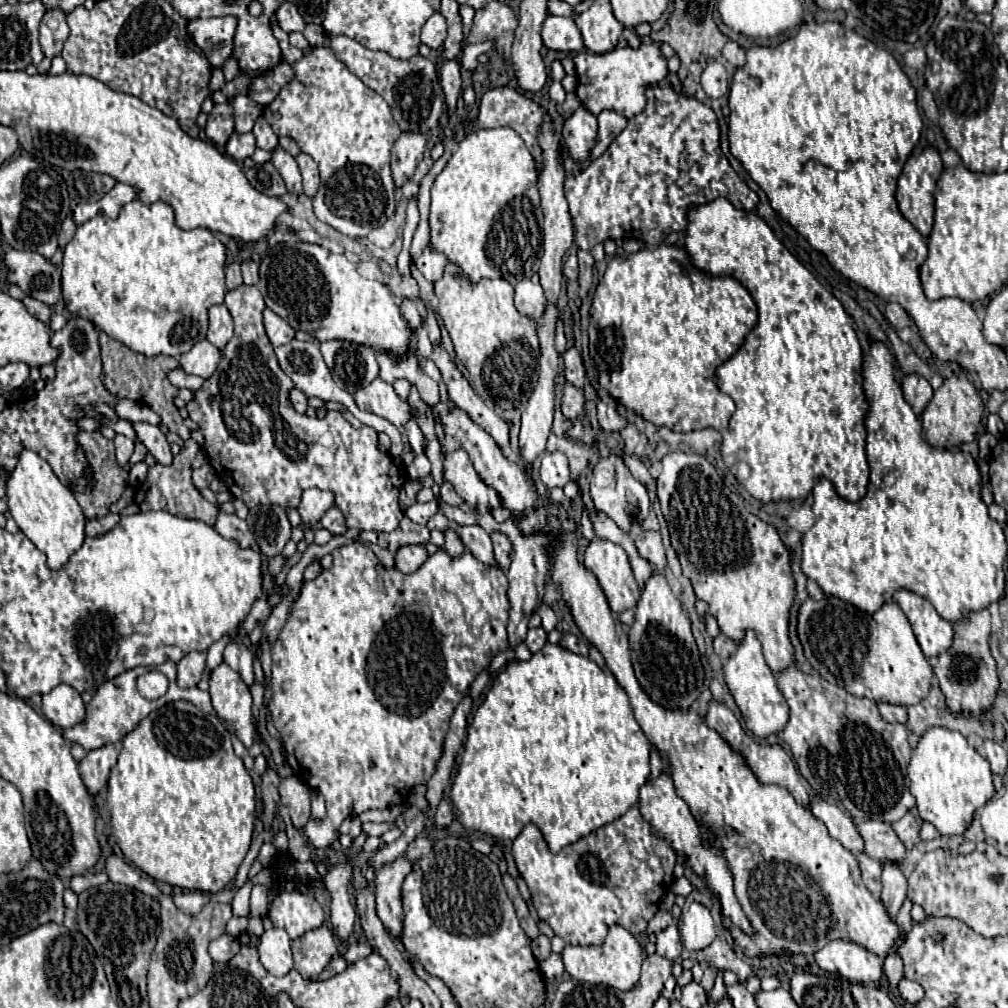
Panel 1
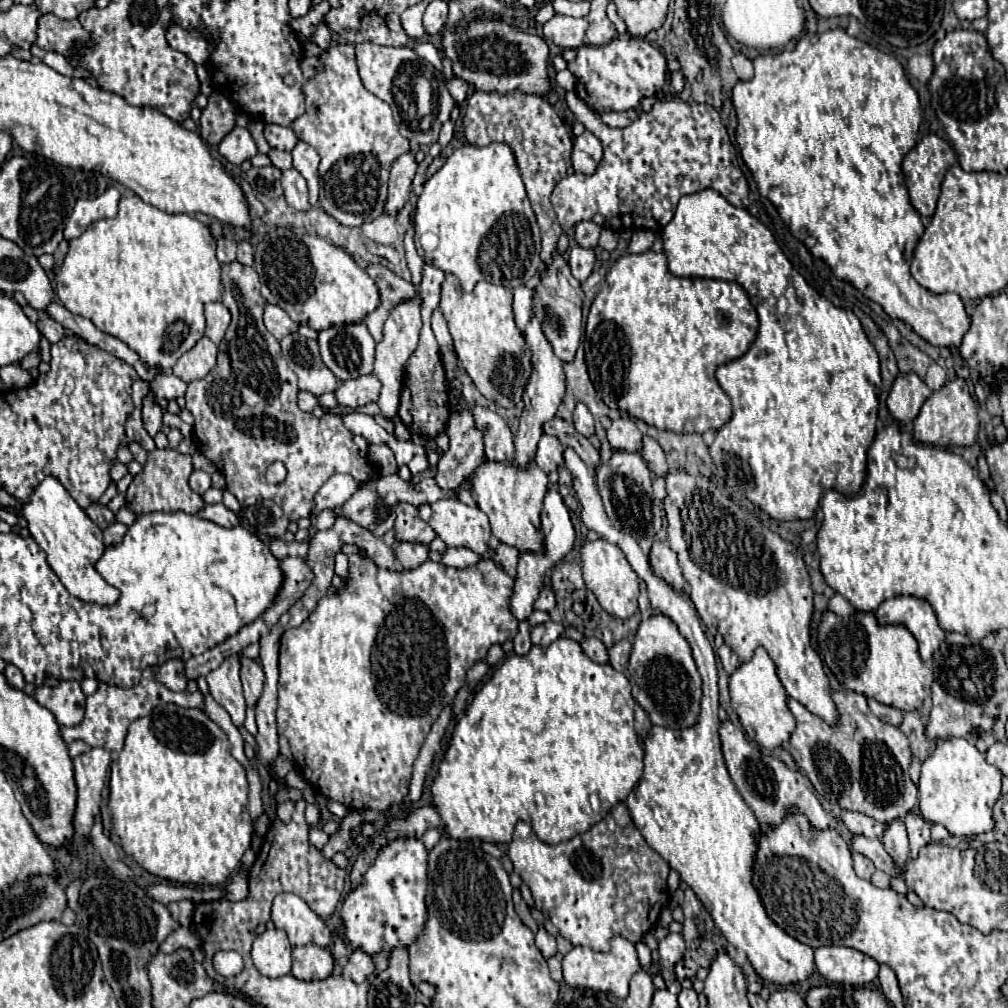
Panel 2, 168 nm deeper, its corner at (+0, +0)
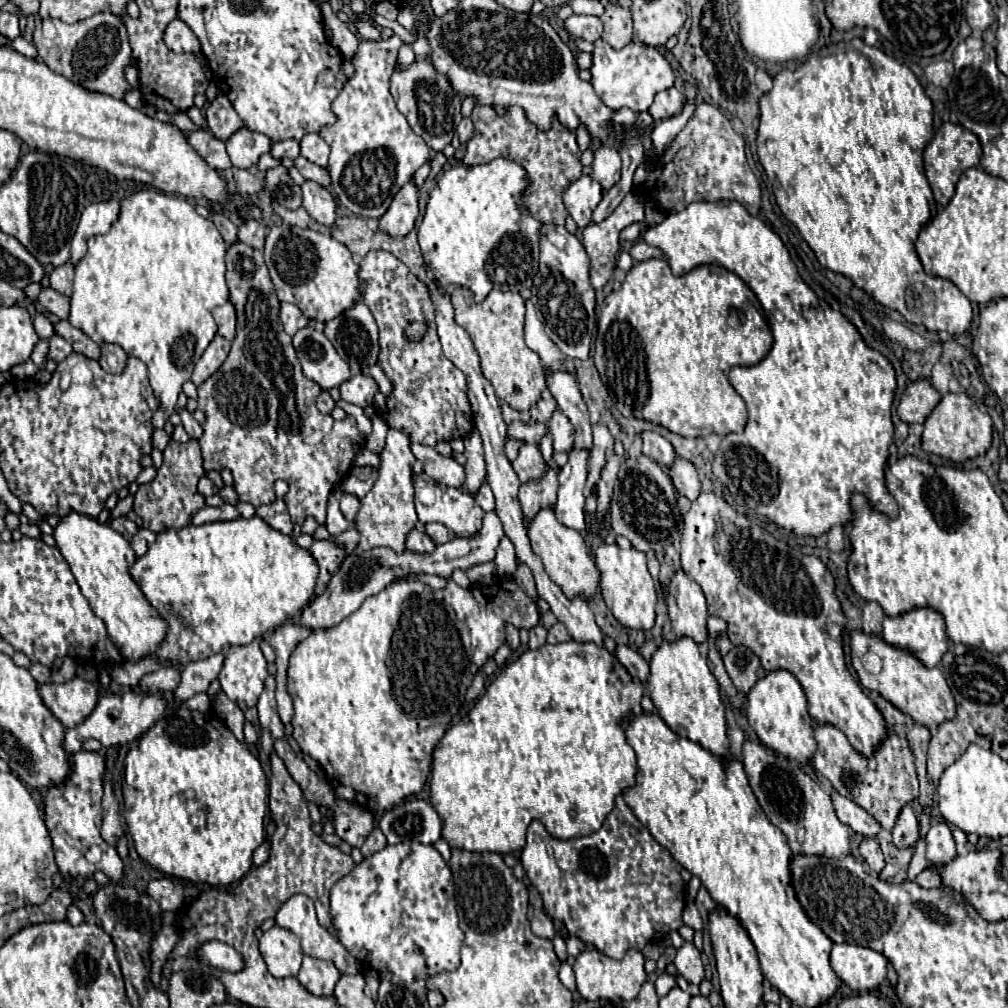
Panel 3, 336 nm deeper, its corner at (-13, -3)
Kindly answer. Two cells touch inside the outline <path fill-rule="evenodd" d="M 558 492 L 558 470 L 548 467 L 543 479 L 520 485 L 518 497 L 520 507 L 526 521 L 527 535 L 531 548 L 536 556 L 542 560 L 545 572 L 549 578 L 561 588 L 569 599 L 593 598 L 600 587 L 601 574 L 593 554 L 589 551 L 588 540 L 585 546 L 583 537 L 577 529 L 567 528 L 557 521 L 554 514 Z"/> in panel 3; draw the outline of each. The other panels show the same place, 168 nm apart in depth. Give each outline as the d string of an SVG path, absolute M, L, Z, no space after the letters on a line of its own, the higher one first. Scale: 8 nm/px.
M548 467L543 479L520 485L518 497L524 521L530 523L543 508L555 509L558 492L558 470Z
M548 508L539 511L535 519L526 525L526 530L533 552L542 560L545 572L561 588L563 594L569 599L593 598L599 590L601 574L593 554L589 551L588 540L585 546L585 534L560 524L555 517L554 509Z

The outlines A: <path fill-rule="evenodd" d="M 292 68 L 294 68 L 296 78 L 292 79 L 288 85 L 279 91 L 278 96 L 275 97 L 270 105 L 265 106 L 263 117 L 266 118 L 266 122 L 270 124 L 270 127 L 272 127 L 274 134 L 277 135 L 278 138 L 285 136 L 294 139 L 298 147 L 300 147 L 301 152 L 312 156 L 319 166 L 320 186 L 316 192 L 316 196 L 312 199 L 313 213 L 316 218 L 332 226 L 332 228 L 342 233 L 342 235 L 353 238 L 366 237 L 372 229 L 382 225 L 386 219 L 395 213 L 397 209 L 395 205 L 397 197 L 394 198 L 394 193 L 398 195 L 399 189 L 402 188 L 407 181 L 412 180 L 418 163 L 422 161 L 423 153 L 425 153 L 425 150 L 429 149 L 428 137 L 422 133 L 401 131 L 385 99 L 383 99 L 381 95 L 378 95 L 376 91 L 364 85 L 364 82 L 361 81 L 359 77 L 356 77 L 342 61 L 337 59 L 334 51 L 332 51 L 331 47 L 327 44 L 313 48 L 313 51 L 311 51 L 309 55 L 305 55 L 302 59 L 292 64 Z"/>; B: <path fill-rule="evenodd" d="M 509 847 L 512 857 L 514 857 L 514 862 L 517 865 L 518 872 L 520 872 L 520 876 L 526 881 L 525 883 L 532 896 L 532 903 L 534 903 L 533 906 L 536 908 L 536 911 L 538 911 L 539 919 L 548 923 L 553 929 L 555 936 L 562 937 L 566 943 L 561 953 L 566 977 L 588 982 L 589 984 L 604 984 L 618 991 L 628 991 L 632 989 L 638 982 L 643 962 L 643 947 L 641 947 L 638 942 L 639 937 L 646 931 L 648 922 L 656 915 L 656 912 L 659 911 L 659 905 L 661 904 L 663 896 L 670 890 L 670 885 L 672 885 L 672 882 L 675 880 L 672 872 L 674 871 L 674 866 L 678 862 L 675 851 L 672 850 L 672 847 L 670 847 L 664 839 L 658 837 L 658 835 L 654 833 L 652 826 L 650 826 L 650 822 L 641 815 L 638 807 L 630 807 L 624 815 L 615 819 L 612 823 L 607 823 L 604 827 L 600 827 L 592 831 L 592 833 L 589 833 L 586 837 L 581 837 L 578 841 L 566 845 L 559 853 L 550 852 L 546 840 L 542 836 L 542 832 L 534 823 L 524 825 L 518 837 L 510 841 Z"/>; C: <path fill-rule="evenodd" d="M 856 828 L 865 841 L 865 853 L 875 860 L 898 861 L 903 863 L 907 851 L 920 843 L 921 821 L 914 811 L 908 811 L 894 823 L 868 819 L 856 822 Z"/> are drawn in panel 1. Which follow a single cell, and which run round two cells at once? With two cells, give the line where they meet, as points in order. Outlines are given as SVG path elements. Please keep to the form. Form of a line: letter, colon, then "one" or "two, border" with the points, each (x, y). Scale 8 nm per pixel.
A: two, border (402, 131), (390, 149), (389, 162), (393, 184), (398, 189)
B: two, border (638, 938), (623, 926), (615, 924), (607, 932), (601, 944), (566, 944)
C: two, border (891, 824), (891, 828), (907, 850)

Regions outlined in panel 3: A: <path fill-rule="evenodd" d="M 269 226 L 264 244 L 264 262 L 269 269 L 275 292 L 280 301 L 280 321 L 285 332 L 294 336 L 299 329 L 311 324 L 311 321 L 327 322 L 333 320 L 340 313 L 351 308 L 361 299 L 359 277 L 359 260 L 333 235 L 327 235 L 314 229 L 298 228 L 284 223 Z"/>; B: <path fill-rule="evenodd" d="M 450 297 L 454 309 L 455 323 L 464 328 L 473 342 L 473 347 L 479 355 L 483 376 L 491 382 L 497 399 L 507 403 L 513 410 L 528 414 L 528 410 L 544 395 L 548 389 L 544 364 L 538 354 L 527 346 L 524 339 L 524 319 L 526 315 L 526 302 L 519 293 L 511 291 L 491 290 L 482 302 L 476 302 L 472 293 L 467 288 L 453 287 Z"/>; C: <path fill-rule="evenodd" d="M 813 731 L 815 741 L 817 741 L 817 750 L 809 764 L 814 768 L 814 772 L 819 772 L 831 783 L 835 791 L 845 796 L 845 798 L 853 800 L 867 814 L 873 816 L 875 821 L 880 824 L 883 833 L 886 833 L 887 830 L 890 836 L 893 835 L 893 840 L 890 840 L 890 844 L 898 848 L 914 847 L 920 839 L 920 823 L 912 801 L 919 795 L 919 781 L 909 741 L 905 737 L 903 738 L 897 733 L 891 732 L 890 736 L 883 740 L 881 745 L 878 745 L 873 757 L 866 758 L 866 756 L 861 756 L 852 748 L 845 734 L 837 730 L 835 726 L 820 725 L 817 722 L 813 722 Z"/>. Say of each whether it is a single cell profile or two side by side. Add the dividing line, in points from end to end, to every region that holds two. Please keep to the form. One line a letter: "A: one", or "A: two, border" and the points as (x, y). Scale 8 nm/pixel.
A: two, border (280, 303), (282, 301), (293, 303), (311, 320)
B: one
C: two, border (911, 802), (909, 801), (898, 812), (890, 832)

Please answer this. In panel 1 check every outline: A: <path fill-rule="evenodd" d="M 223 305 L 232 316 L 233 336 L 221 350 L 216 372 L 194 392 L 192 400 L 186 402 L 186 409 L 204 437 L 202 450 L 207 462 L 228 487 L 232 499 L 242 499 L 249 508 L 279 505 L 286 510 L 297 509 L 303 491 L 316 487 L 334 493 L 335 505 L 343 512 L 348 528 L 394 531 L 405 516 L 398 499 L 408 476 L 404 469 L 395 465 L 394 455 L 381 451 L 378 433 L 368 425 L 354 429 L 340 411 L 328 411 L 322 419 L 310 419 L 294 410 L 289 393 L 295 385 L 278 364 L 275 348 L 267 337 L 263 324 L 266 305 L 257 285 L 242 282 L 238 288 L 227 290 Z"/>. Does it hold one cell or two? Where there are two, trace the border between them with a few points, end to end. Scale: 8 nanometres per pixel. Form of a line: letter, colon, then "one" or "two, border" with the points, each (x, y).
A: one

